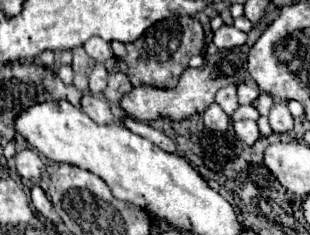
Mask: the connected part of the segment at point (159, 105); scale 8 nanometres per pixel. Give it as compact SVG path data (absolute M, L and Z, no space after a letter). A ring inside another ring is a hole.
M220 50L214 56L204 58L204 64L200 68L186 68L180 76L180 82L174 88L140 86L140 88L134 88L132 92L128 92L122 98L120 106L128 116L142 120L142 122L156 120L160 116L168 116L172 120L190 118L194 114L202 114L214 102L214 96L220 88L242 82L244 74L246 74L246 68L244 68L242 58L232 50Z

